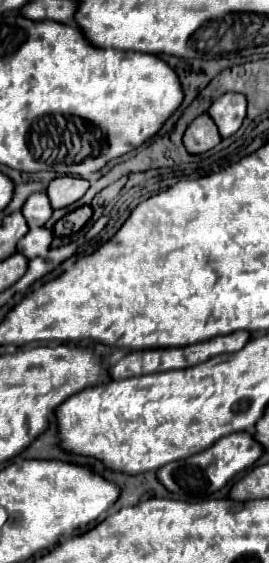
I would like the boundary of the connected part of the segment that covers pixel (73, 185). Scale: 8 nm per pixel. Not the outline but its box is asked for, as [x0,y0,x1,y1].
[47,175,89,209]

